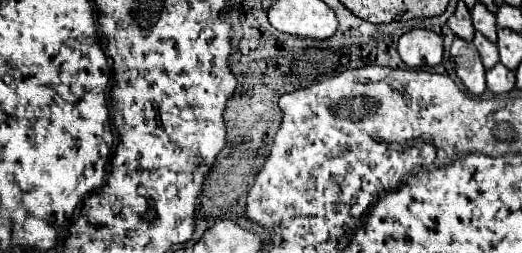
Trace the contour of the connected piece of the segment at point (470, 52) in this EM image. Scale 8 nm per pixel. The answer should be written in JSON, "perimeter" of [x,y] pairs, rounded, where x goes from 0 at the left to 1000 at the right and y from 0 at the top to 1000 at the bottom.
{"perimeter":[[[870,150],[862,213],[870,229],[870,277],[885,316],[885,332],[893,340],[893,356],[900,372],[920,379],[931,356],[931,316],[927,316],[931,277],[923,261],[916,198],[908,198],[908,174]]]}

